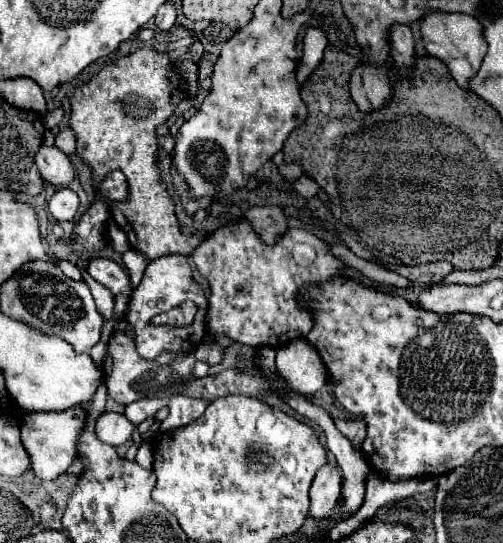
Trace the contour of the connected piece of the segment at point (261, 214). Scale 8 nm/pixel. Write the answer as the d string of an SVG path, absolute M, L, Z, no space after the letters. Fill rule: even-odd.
M253 206L245 210L241 218L249 222L255 234L267 244L273 244L275 236L287 230L287 218L279 206Z

